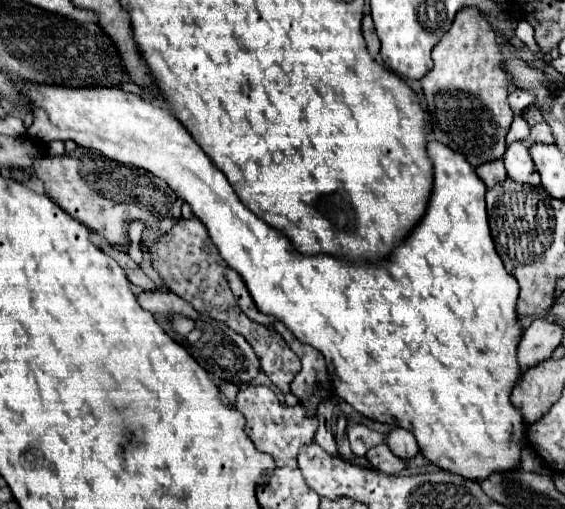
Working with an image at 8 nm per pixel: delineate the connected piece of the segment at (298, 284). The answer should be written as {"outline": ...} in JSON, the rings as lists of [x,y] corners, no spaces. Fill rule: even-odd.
{"outline":[[[23,85],[23,93],[27,93],[27,101],[31,101],[31,113],[35,117],[33,125],[29,127],[29,137],[31,139],[39,139],[43,143],[51,143],[55,139],[61,139],[61,141],[71,139],[79,147],[97,149],[105,157],[111,157],[113,161],[131,163],[135,167],[141,167],[149,173],[157,175],[159,179],[167,181],[167,185],[171,189],[175,189],[191,205],[193,213],[209,229],[209,235],[215,241],[221,257],[229,263],[231,269],[235,269],[243,277],[253,301],[257,303],[257,309],[263,311],[265,315],[271,315],[271,317],[283,321],[301,343],[307,343],[307,345],[311,345],[311,347],[315,347],[317,351],[323,353],[323,357],[327,361],[327,371],[329,371],[331,383],[335,387],[335,393],[341,399],[345,399],[355,411],[359,411],[361,415],[365,415],[371,421],[389,423],[389,425],[397,425],[397,427],[403,427],[403,429],[411,431],[415,435],[419,447],[421,447],[421,455],[431,465],[435,465],[443,471],[455,473],[459,477],[469,477],[471,481],[477,481],[477,479],[483,481],[483,477],[489,477],[491,473],[499,473],[499,469],[519,469],[519,463],[521,463],[521,437],[525,433],[525,425],[523,425],[521,411],[515,409],[515,405],[509,399],[511,389],[517,385],[517,381],[521,377],[521,367],[519,367],[519,361],[517,361],[517,345],[519,345],[521,333],[523,333],[519,317],[517,317],[519,285],[517,285],[515,277],[507,273],[501,257],[495,251],[493,237],[489,233],[489,221],[487,221],[487,213],[485,213],[485,191],[487,191],[487,187],[477,177],[475,169],[471,169],[471,165],[467,165],[463,155],[455,153],[453,149],[447,149],[447,145],[443,145],[439,141],[429,141],[427,143],[427,153],[429,153],[429,157],[433,161],[433,167],[435,167],[435,185],[433,185],[433,193],[431,193],[431,201],[429,201],[425,217],[413,229],[413,233],[405,239],[405,243],[401,243],[391,253],[391,257],[379,261],[377,265],[351,265],[347,261],[339,261],[339,259],[329,257],[329,255],[307,257],[307,255],[297,253],[297,249],[291,245],[291,241],[287,237],[283,237],[279,231],[275,231],[265,221],[255,217],[255,213],[251,213],[239,201],[239,197],[231,189],[227,177],[209,161],[209,157],[203,153],[203,149],[187,133],[187,129],[167,109],[153,107],[151,101],[141,99],[139,95],[133,95],[133,93],[125,93],[119,87],[115,87],[115,89],[99,89],[99,87],[97,89],[67,89],[67,87],[61,87],[61,85]]]}

